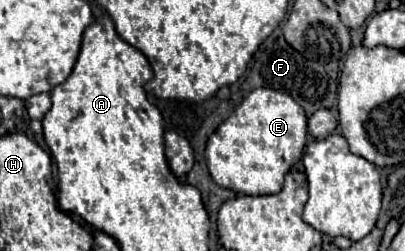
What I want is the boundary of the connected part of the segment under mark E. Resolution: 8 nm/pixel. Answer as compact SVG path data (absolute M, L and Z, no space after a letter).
M258 87L212 133L206 143L206 165L212 179L224 189L244 195L272 195L282 189L284 175L302 157L304 143L304 109L288 93Z

